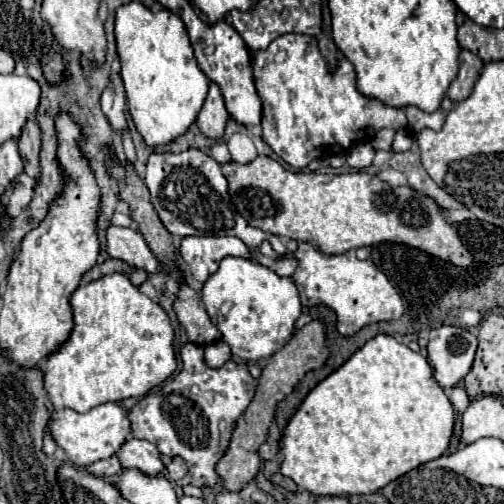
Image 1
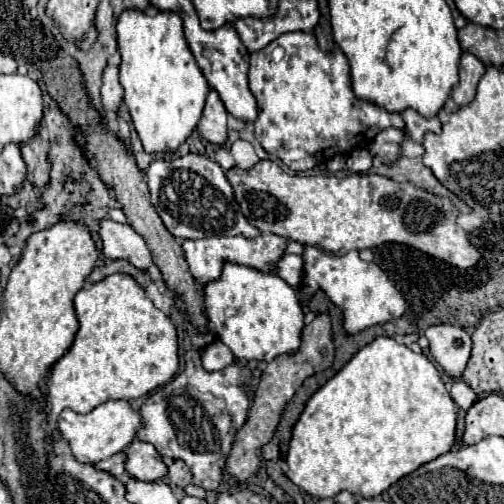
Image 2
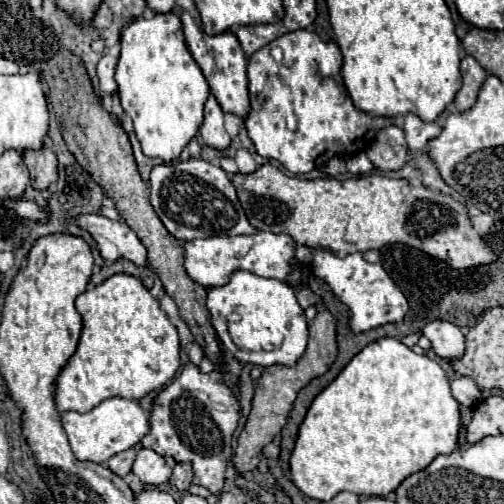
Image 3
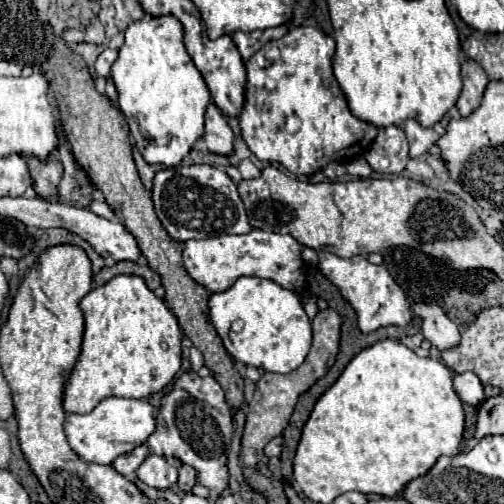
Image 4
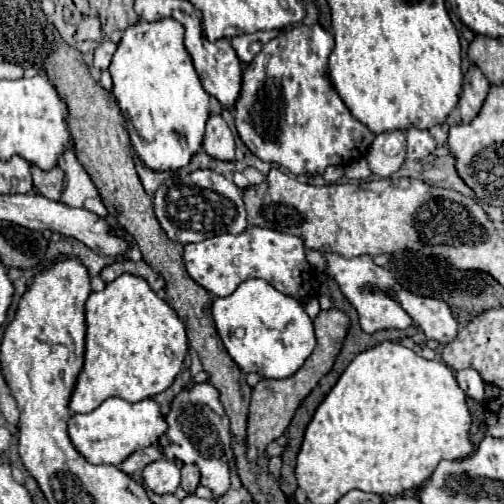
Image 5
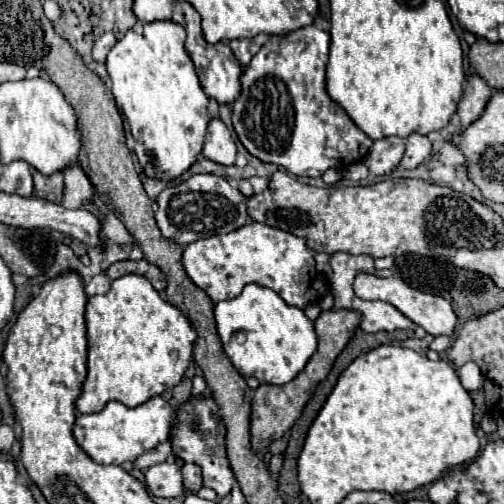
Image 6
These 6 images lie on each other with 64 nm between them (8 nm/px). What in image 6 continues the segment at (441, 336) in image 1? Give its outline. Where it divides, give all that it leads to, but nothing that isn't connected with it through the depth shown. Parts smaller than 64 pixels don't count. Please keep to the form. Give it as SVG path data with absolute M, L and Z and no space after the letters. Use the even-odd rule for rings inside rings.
M358 274L356 276L356 296L364 300L386 300L392 306L396 306L404 316L408 316L414 324L422 326L430 336L452 336L454 326L456 326L456 314L450 306L448 300L436 294L426 294L420 290L410 288L406 282L400 278L378 278L372 274Z

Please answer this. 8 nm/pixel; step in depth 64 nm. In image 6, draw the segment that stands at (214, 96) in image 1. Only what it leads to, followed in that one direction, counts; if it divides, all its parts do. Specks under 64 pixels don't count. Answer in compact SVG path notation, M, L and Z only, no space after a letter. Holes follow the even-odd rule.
M212 118L212 122L208 124L202 154L208 160L214 160L218 164L226 164L226 166L234 164L236 144L234 144L234 140L230 136L230 130L226 128L226 124L220 118Z

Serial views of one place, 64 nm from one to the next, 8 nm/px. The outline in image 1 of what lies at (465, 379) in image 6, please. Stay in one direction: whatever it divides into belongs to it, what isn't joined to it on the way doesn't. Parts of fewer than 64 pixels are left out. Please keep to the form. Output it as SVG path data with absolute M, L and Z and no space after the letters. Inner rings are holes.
M456 386L456 388L452 388L452 392L450 392L450 402L452 402L454 410L462 414L462 412L468 408L470 398L468 398L468 394L466 394L466 390L464 390L462 386Z

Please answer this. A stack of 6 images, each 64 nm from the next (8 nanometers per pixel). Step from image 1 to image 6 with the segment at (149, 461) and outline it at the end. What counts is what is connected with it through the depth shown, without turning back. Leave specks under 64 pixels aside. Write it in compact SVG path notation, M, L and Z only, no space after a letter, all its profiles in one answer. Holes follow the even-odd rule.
M166 460L164 464L154 464L144 472L146 486L154 496L160 498L178 498L184 490L182 472L174 460Z

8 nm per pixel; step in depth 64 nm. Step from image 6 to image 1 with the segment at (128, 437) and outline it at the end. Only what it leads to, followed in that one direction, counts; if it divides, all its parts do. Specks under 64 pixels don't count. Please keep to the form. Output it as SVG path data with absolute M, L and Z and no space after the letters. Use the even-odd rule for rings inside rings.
M116 402L100 404L86 414L80 414L70 408L62 408L50 416L48 432L56 440L56 444L66 452L68 460L74 466L86 468L88 464L96 462L96 460L116 454L116 450L122 446L122 442L130 436L130 420L128 420L128 412Z

